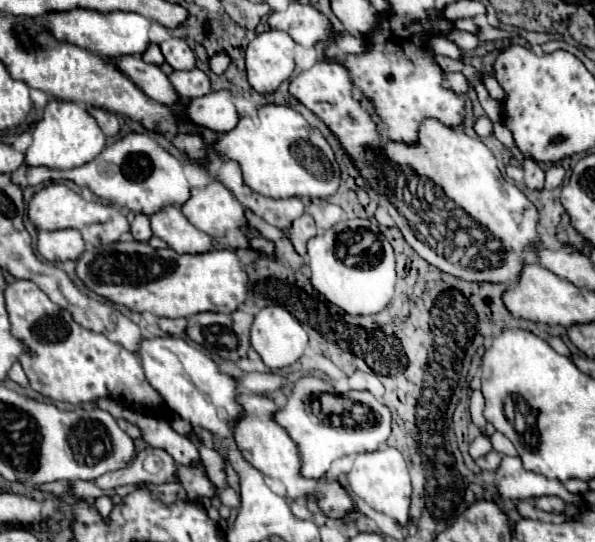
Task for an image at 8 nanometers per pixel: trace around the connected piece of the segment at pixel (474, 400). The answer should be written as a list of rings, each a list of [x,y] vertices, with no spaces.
[[[474,390],[470,394],[470,415],[472,422],[480,428],[486,426],[486,418],[484,418],[484,396],[480,390]]]

